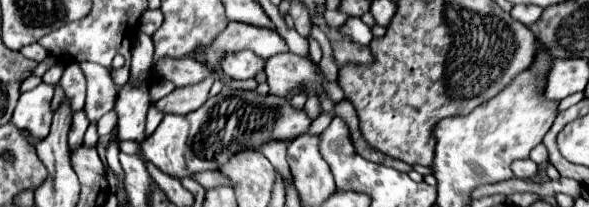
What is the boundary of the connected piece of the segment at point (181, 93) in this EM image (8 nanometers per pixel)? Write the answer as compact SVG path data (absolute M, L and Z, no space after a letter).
M211 74L209 78L205 78L199 84L193 86L183 86L183 88L175 88L169 96L153 102L153 106L157 106L157 110L161 110L163 114L173 112L173 114L187 114L197 110L201 104L205 104L207 94L211 84L217 80L217 74Z

